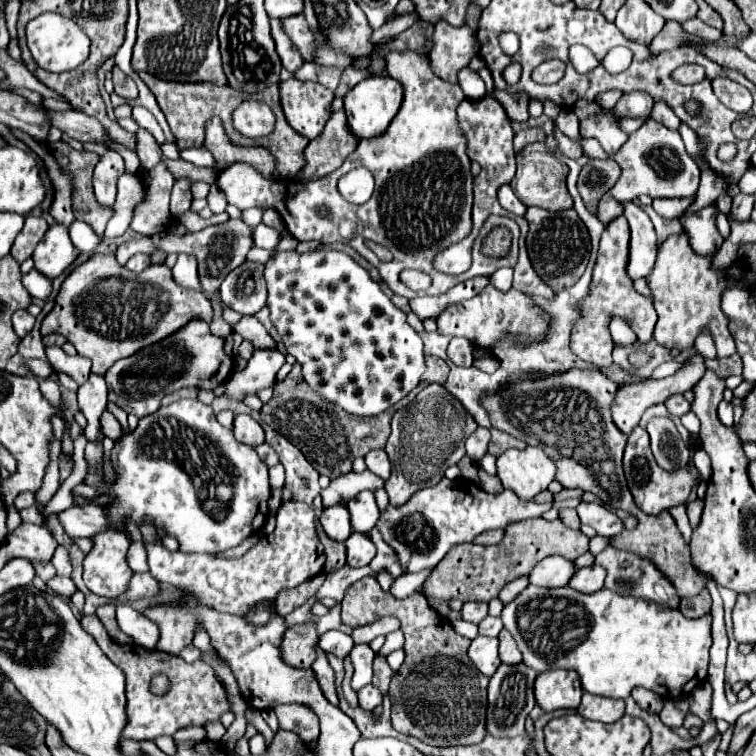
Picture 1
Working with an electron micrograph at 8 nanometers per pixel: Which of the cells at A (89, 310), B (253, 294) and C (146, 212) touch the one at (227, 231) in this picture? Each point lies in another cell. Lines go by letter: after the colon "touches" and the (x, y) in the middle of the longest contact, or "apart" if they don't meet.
A: touches (206, 296)
B: touches (229, 272)
C: touches (159, 232)

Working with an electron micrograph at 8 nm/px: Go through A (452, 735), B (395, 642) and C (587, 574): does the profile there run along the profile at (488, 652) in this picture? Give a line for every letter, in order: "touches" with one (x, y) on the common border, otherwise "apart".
A: touches (473, 662)
B: apart
C: apart

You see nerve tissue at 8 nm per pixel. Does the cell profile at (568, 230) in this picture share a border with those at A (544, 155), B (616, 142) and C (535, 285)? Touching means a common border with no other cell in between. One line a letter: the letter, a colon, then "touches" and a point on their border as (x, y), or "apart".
A: touches (549, 210)
B: apart
C: touches (531, 261)

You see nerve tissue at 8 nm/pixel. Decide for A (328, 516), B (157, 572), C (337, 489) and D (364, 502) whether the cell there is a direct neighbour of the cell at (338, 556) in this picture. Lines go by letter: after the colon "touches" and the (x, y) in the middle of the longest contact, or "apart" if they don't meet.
A: touches (327, 534)
B: touches (321, 544)
C: apart
D: apart

